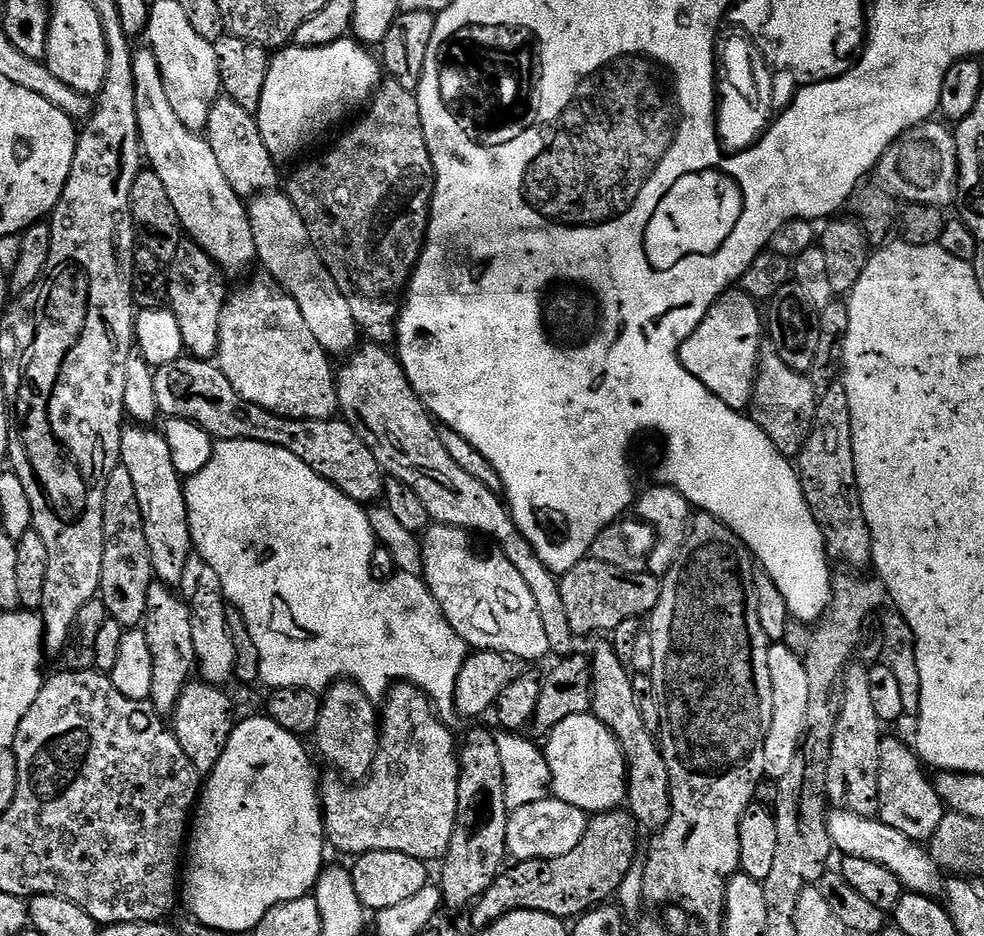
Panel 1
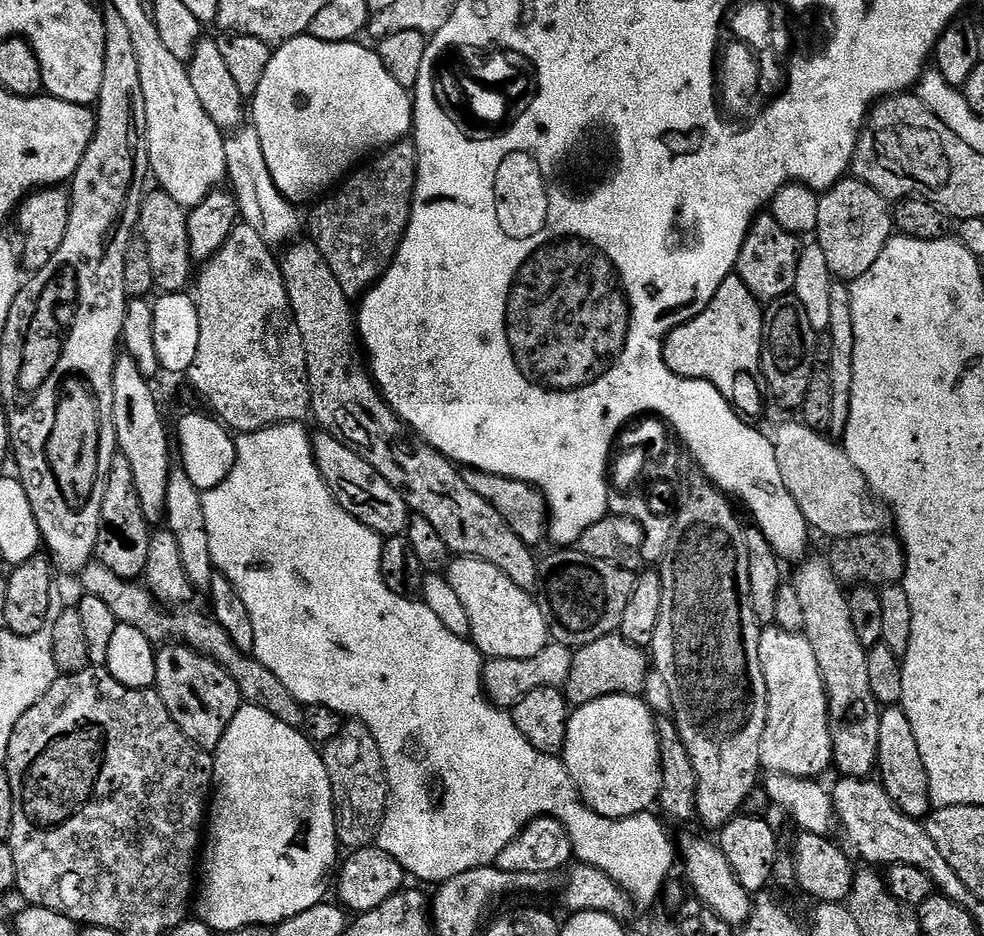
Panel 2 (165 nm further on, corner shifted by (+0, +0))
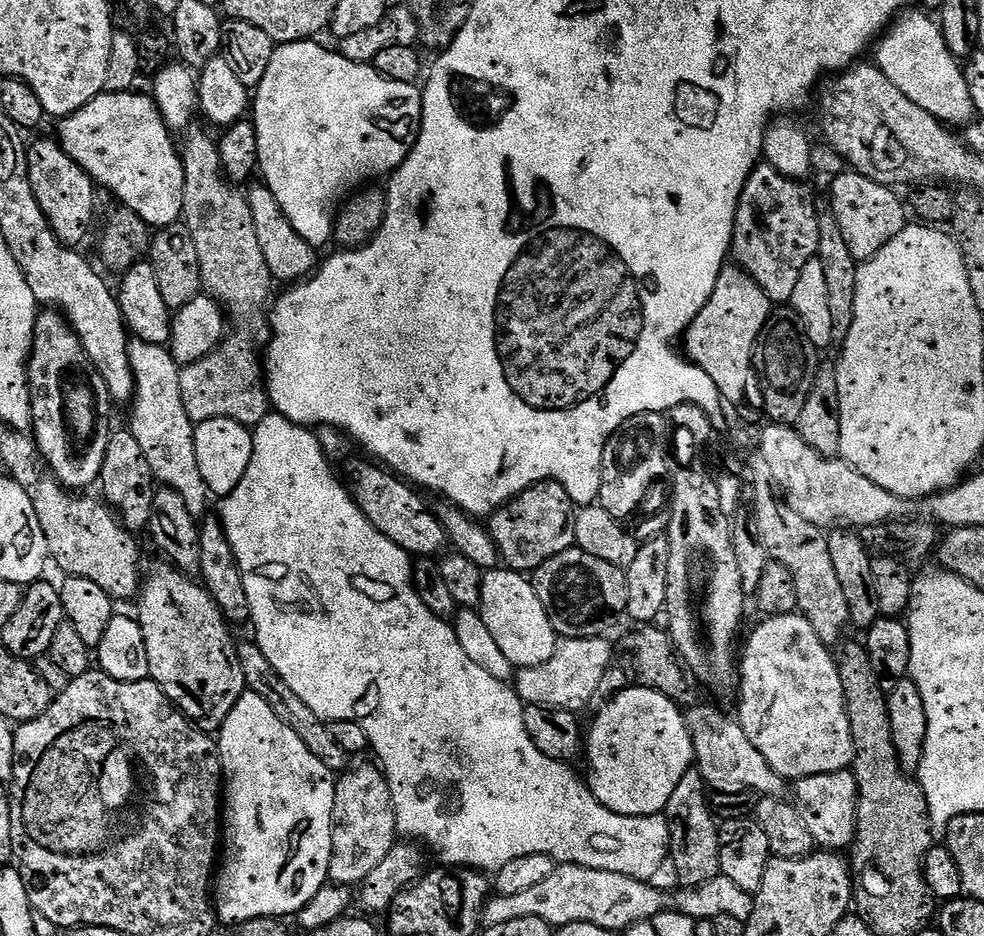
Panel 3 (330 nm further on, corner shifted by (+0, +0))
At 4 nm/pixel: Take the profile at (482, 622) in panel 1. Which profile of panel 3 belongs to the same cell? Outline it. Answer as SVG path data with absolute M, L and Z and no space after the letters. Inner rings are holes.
M497 566L485 571L478 611L498 642L499 649L506 654L516 670L550 662L558 637L542 606L542 598L538 598L536 587L525 573L514 572L507 566Z

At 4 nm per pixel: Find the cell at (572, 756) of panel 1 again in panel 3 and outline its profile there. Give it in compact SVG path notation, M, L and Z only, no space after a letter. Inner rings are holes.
M629 686L625 692L619 692L615 698L607 701L603 705L604 708L596 716L596 721L592 724L592 729L586 732L586 752L588 748L588 776L586 772L586 783L591 788L594 798L598 798L598 802L602 802L602 806L606 806L610 810L614 810L614 814L622 814L623 816L659 816L667 809L670 802L670 794L674 794L674 786L678 786L678 782L682 782L682 774L686 774L689 768L693 767L694 757L692 754L692 735L688 729L688 723L684 720L684 712L681 705L676 701L666 698L666 694L656 692L652 688L643 686Z

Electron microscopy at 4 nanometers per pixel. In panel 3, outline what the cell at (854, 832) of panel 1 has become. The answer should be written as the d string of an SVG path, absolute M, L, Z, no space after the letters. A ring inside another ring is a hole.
M696 702L684 712L684 720L692 735L695 767L700 769L705 785L713 793L725 792L728 796L736 796L739 792L758 792L761 797L785 795L784 777L774 771L762 754L758 754L754 742L746 738L746 730L742 730L739 719L732 717L731 720L718 709Z

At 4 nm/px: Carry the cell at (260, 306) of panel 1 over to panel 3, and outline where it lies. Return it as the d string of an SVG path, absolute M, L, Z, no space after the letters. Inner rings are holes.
M194 122L185 129L183 136L185 142L182 142L181 160L183 162L183 219L185 225L193 234L194 245L198 250L198 261L201 267L201 282L203 284L203 291L207 295L211 296L213 300L217 300L221 308L225 309L229 317L232 316L236 321L231 321L230 331L225 335L224 339L220 341L220 346L213 350L210 355L204 356L198 362L193 364L186 364L181 367L180 370L180 385L182 386L182 406L186 406L186 414L190 414L193 424L197 425L202 422L206 422L208 419L232 419L236 423L243 424L245 426L255 426L261 424L263 420L270 415L270 401L268 398L268 386L266 383L266 377L264 374L264 366L262 363L262 345L269 339L270 336L270 301L273 299L274 281L272 278L272 271L270 266L266 266L266 258L262 254L262 249L258 243L258 234L254 230L254 219L252 217L252 210L250 210L247 197L224 175L223 166L221 164L221 158L218 150L218 142L208 134L209 129L200 122Z

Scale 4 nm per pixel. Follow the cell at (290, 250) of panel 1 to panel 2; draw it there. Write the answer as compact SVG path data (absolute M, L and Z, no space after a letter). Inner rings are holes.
M255 127L237 128L225 139L224 149L228 167L226 178L237 200L239 219L258 230L258 234L262 234L269 246L284 246L295 241L301 235L300 216L296 213L297 205L285 198L278 186L274 186L274 178L270 178L270 166L266 166L266 157L262 155L262 142Z

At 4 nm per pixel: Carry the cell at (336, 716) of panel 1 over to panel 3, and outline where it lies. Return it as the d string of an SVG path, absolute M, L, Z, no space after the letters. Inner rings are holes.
M375 763L349 767L337 779L332 811L332 857L329 881L333 884L359 886L382 863L382 858L398 842L394 802L388 778Z

